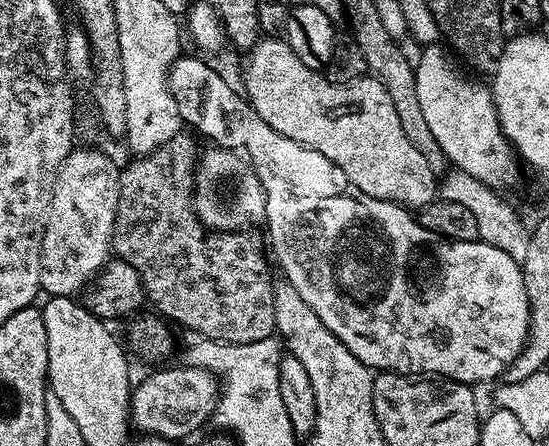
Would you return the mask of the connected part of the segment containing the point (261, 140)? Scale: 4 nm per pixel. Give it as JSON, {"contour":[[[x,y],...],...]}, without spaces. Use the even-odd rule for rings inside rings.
{"contour":[[[181,56],[177,58],[176,61],[170,66],[169,81],[171,94],[176,100],[176,105],[179,109],[180,116],[182,117],[183,123],[185,123],[187,127],[191,126],[191,128],[189,127],[191,131],[199,130],[204,137],[211,138],[209,141],[213,143],[213,145],[223,148],[241,148],[244,151],[245,157],[248,159],[250,165],[254,167],[256,176],[264,188],[264,196],[266,197],[266,220],[264,223],[264,229],[270,233],[270,246],[272,249],[274,249],[275,258],[273,258],[273,261],[276,263],[276,266],[276,261],[278,261],[278,266],[280,269],[282,269],[281,277],[285,279],[285,281],[290,282],[292,284],[292,288],[296,288],[296,292],[300,292],[300,297],[304,299],[304,304],[308,304],[308,308],[312,308],[312,312],[316,312],[316,316],[320,316],[320,320],[324,320],[326,327],[329,328],[331,332],[334,333],[334,335],[336,335],[337,338],[340,339],[341,342],[346,345],[346,347],[348,347],[353,354],[356,355],[356,357],[358,357],[366,366],[373,368],[375,371],[393,372],[395,374],[404,374],[407,376],[437,376],[439,378],[448,378],[451,382],[464,382],[467,384],[475,384],[474,382],[490,382],[493,380],[493,378],[501,379],[503,375],[505,375],[506,369],[513,364],[513,362],[516,360],[516,356],[526,346],[526,337],[530,335],[530,305],[528,304],[528,292],[524,288],[524,276],[522,275],[522,267],[519,262],[512,259],[511,256],[508,256],[508,253],[501,251],[500,248],[493,247],[489,240],[479,240],[476,242],[451,242],[449,240],[438,240],[435,241],[436,244],[434,246],[434,282],[436,285],[438,285],[438,287],[436,287],[435,290],[428,291],[427,294],[422,294],[421,284],[414,279],[414,277],[416,277],[418,274],[417,268],[414,266],[409,266],[409,264],[406,262],[402,262],[398,267],[394,267],[394,246],[390,242],[382,242],[382,230],[380,227],[378,227],[378,222],[406,222],[409,220],[409,218],[411,221],[411,211],[406,208],[400,208],[399,203],[385,202],[384,200],[373,198],[364,192],[360,192],[359,190],[351,188],[348,176],[339,168],[339,166],[337,166],[335,162],[328,160],[328,156],[324,156],[318,150],[315,150],[313,145],[292,140],[281,129],[273,130],[273,128],[270,127],[269,124],[266,123],[265,120],[262,119],[261,116],[258,115],[257,112],[254,111],[253,108],[250,107],[249,104],[246,103],[245,100],[233,90],[232,87],[230,87],[229,80],[226,79],[224,75],[217,74],[217,72],[205,62],[207,59],[205,57],[202,58],[187,58],[187,56]]]}

